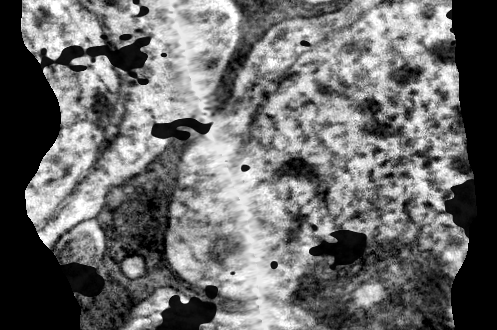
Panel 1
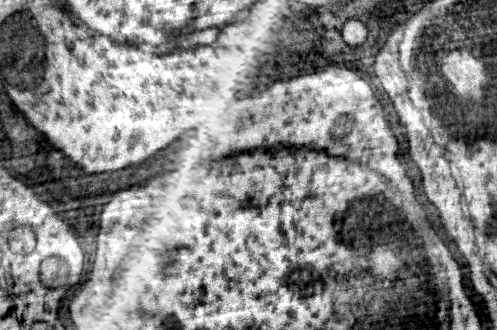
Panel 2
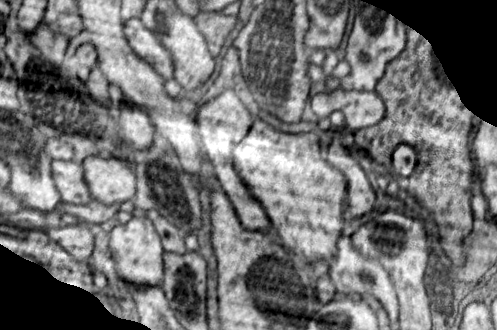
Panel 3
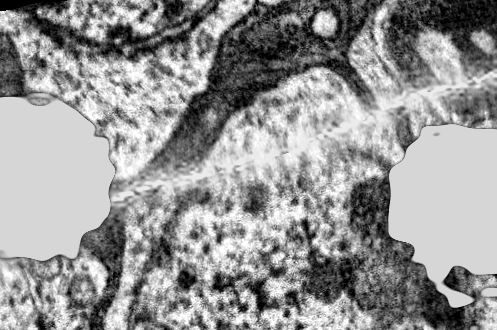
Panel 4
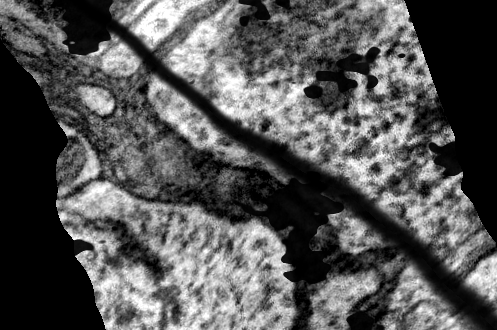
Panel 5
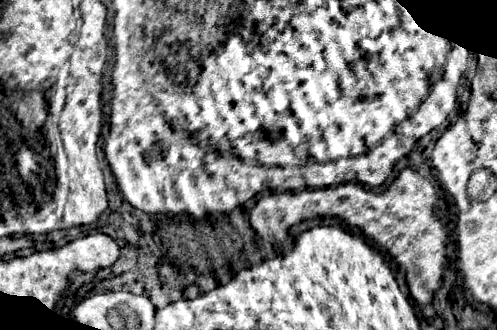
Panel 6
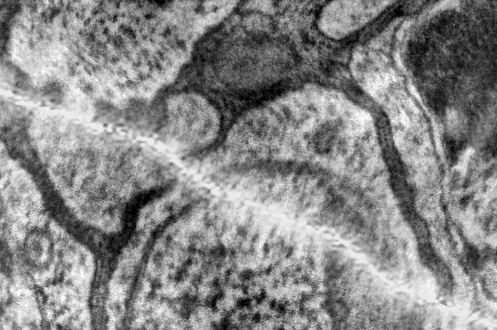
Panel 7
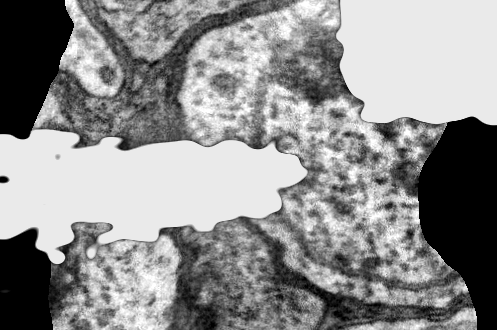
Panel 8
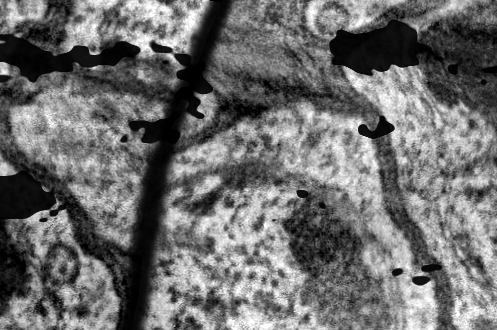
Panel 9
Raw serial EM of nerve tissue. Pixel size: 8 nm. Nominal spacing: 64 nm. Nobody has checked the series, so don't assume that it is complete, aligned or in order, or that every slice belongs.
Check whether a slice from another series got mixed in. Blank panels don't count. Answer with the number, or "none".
3

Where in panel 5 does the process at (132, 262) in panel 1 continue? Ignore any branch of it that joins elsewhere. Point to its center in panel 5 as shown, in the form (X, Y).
(100, 100)

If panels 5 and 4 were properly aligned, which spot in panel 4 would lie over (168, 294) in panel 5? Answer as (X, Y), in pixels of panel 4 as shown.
(124, 42)

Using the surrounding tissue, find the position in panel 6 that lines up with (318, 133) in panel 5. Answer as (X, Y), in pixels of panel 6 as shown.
(275, 69)

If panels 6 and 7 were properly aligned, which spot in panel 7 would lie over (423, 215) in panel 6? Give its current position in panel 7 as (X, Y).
(78, 192)

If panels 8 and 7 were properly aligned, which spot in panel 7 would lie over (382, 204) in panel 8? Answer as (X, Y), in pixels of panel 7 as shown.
(214, 302)

